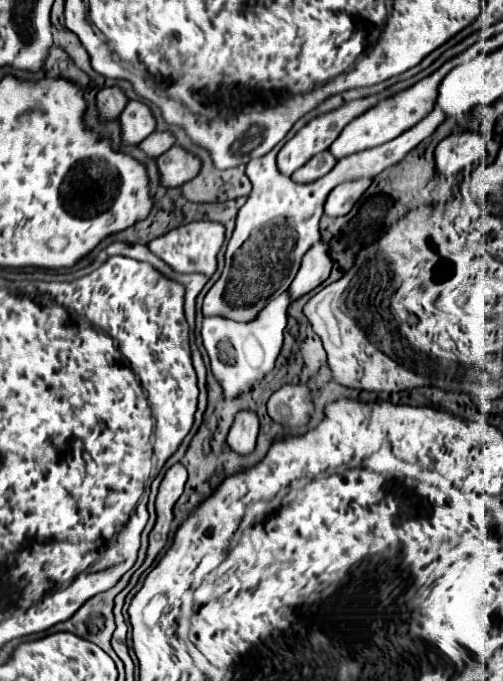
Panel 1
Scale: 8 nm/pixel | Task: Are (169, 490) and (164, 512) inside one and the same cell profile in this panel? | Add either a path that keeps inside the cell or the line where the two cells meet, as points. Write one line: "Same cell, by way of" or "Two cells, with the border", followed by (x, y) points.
Same cell, by way of (169, 501)

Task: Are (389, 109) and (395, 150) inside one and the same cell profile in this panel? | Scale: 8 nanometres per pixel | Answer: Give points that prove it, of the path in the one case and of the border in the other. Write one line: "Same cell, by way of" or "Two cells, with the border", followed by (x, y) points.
Two cells, with the border (342, 159), (348, 155), (367, 151), (390, 142), (392, 139), (396, 139), (396, 137), (405, 133), (408, 129), (420, 123), (435, 108)

